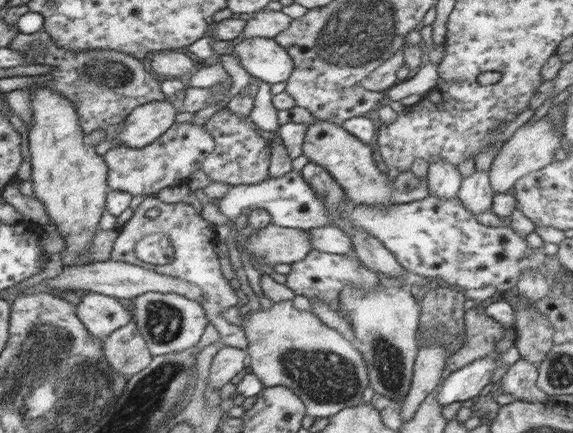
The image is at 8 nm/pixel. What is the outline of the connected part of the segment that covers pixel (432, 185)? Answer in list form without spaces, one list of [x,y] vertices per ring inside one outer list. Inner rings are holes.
[[[439,158],[428,165],[427,189],[429,196],[448,200],[451,197],[458,196],[463,174],[458,165],[452,165],[451,162]]]

